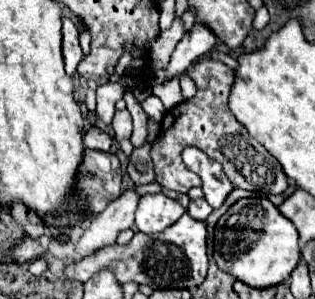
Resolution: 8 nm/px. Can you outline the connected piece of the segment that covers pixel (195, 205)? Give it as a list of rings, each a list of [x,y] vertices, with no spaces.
[[[199,198],[199,200],[191,200],[189,208],[187,208],[187,214],[191,218],[197,218],[197,220],[205,220],[209,214],[211,214],[211,206],[205,202],[205,198]]]

